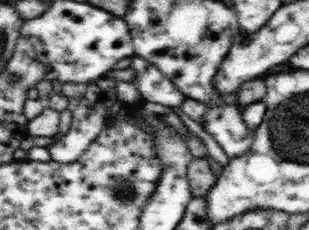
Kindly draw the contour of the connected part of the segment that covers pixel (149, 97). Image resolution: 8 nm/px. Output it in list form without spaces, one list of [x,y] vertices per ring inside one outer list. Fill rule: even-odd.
[[[134,56],[130,67],[137,71],[132,83],[141,92],[143,101],[160,103],[166,107],[181,107],[186,100],[176,85],[162,71],[148,64],[148,61]]]

